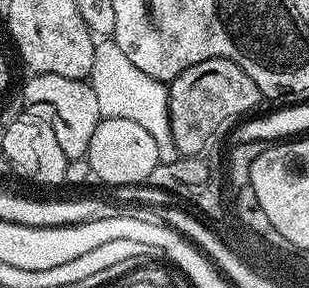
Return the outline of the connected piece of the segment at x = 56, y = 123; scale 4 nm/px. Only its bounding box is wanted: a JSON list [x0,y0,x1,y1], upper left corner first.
[23,73,100,160]

